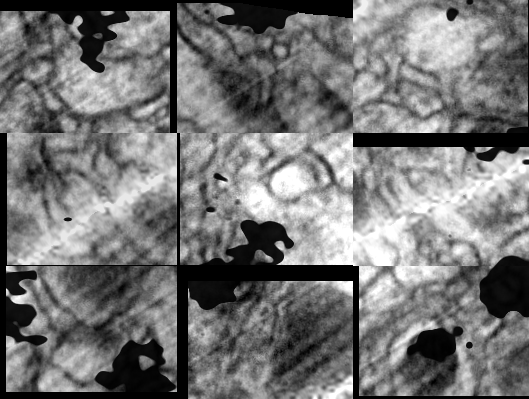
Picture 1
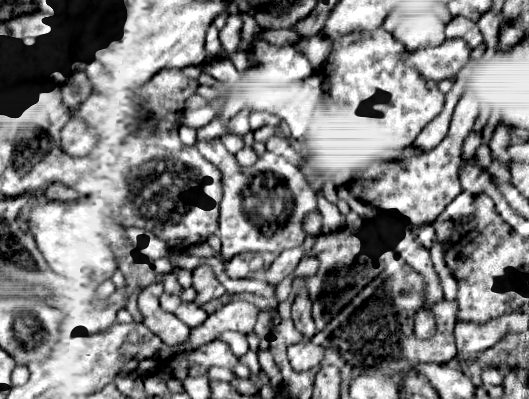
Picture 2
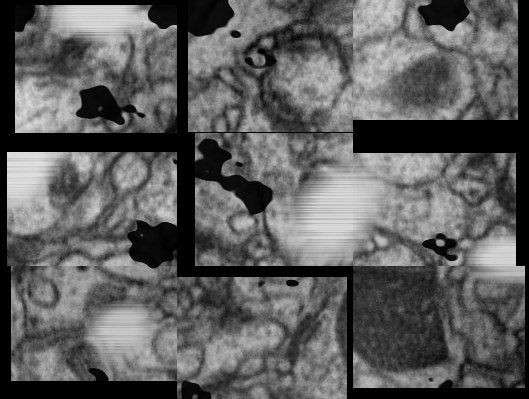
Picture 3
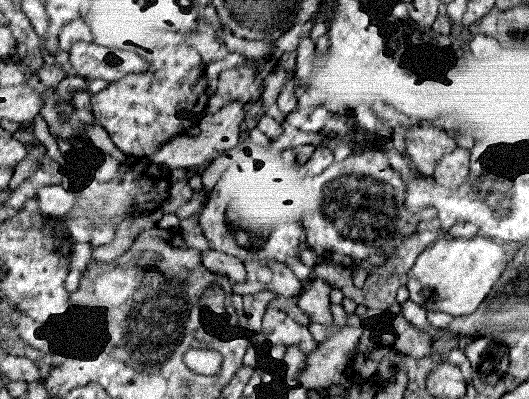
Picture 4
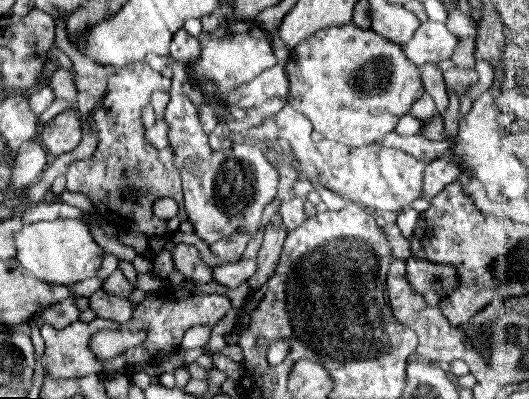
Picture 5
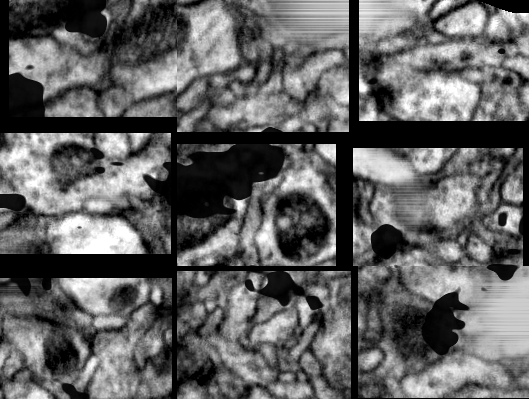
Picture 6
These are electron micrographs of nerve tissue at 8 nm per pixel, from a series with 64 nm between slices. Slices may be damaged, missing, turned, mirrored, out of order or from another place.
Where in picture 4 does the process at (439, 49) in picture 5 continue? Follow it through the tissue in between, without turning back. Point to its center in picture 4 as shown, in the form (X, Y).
(91, 62)

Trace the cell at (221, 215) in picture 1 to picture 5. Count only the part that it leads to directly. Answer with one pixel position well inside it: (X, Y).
(457, 79)

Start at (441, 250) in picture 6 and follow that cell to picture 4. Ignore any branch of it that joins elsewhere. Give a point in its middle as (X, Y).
(103, 233)

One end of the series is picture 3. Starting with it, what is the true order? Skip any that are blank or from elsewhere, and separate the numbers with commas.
3, 5, 1, 2, 4, 6

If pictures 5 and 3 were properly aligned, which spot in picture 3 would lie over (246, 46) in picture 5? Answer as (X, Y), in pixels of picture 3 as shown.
(320, 63)

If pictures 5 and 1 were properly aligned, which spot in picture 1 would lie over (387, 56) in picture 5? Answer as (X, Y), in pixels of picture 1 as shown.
(292, 216)

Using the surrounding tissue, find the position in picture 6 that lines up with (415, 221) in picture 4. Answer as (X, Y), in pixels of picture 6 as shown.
(145, 199)

